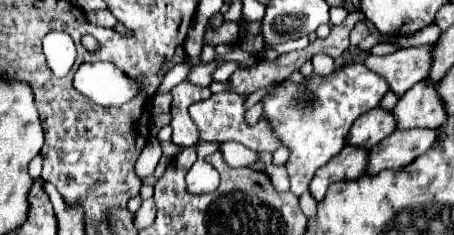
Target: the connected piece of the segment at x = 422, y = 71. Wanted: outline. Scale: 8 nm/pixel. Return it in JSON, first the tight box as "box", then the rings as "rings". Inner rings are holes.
{"box":[365,43,437,95],"rings":[[[437,43],[433,45],[419,45],[419,47],[407,47],[399,49],[385,57],[369,55],[365,59],[365,65],[383,75],[397,95],[403,95],[409,87],[429,77],[429,71],[433,67],[433,51]]]}

